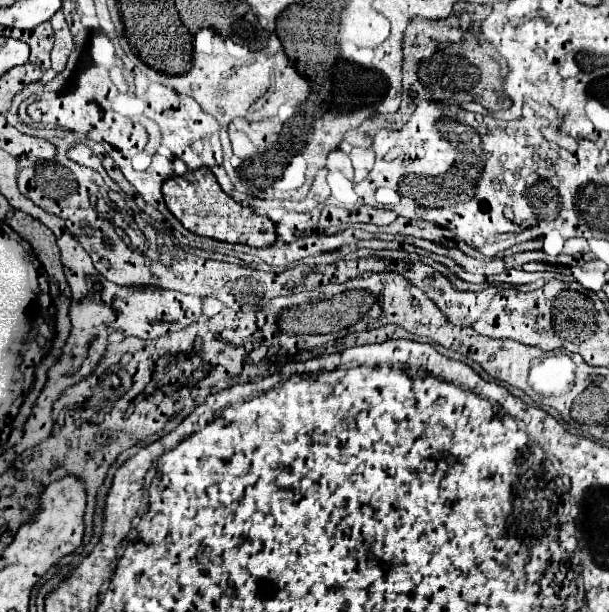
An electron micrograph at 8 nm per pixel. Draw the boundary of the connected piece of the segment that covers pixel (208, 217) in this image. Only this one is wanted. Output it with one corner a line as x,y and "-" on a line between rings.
210,169
188,171
182,177
172,177
162,187
170,213
192,233
224,243
240,243
250,247
270,247
276,243
276,225
268,217
256,215
250,207
242,207
226,195

